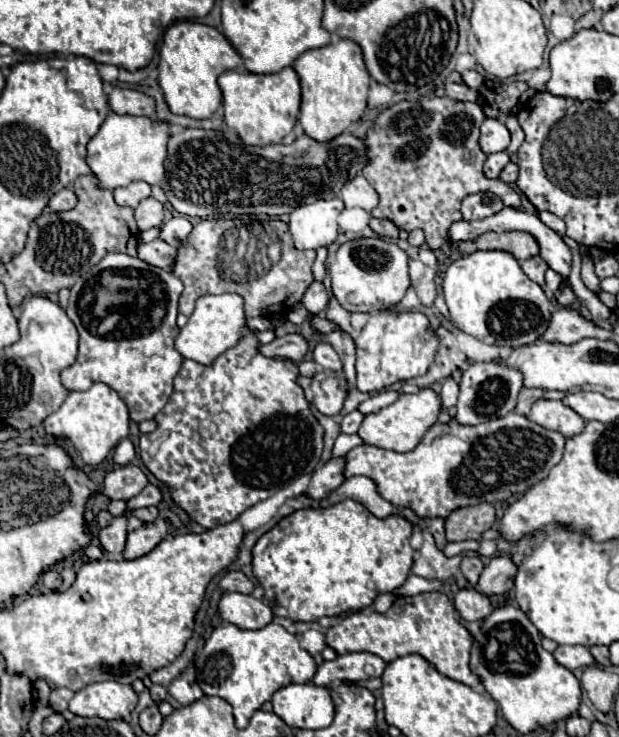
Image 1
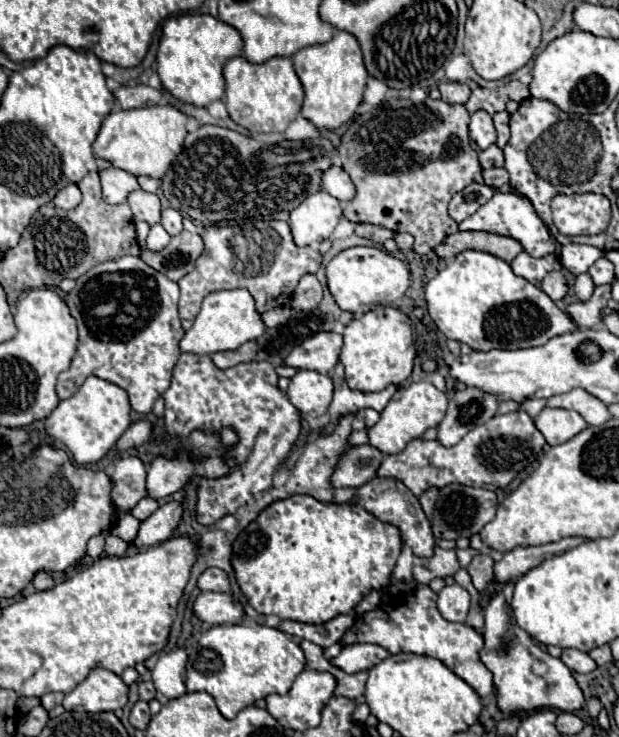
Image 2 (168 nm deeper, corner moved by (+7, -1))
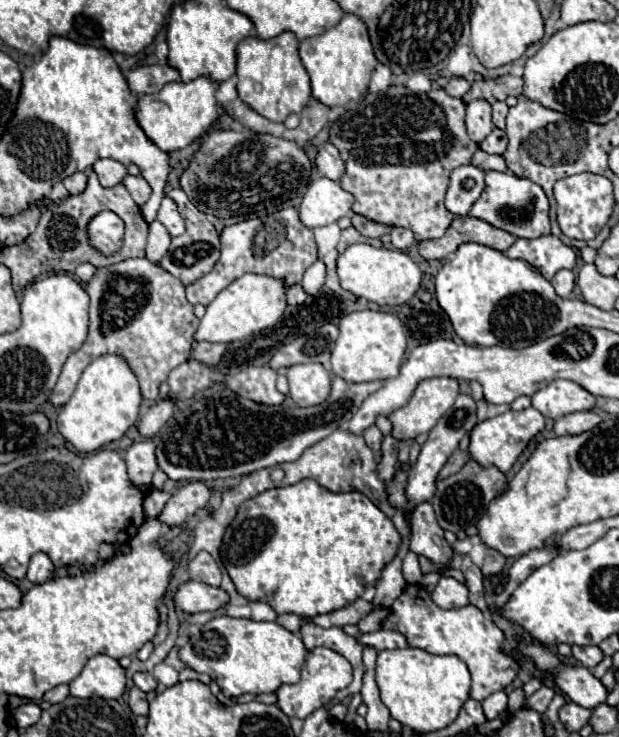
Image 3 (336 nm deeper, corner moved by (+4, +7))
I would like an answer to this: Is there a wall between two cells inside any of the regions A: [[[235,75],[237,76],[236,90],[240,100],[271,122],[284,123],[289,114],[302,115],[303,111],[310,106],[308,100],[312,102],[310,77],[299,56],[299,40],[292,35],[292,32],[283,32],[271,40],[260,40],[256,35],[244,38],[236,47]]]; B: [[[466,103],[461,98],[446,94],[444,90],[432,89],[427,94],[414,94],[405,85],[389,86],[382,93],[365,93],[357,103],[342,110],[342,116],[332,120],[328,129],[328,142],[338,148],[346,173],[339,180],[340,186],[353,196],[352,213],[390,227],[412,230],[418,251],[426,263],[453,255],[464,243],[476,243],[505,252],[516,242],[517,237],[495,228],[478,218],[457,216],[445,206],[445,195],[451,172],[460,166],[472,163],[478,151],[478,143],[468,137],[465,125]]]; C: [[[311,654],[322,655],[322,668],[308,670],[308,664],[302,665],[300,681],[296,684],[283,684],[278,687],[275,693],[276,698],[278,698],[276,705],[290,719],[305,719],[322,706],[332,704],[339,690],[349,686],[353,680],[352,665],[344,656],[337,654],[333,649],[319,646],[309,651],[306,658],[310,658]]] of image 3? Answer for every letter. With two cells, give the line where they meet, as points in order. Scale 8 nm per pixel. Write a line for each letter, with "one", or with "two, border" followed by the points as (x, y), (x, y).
A: one
B: two, border (455, 217), (442, 235), (434, 239), (423, 239), (418, 244)
C: one

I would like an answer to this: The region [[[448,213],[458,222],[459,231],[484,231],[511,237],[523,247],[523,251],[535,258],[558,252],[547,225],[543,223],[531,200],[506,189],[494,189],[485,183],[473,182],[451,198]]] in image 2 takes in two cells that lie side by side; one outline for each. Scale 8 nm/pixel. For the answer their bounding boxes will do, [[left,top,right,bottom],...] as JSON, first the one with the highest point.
[[448,182,494,222],[458,189,558,258]]

